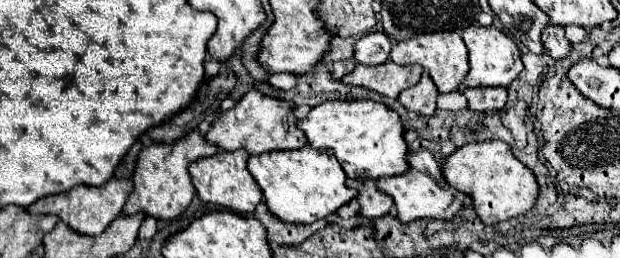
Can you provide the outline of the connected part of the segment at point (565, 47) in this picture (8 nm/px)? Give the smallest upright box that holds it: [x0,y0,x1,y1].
[541,25,571,59]

